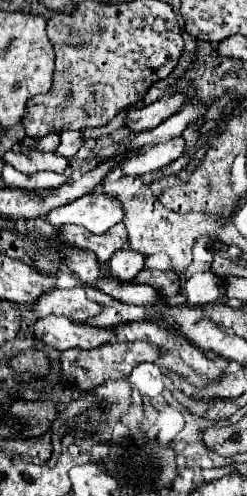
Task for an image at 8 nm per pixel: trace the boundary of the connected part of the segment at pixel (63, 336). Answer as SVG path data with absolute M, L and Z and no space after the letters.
M47 316L33 324L33 336L43 346L51 346L59 352L69 348L97 348L103 346L111 336L111 328L89 328L85 324L75 324L65 316Z

